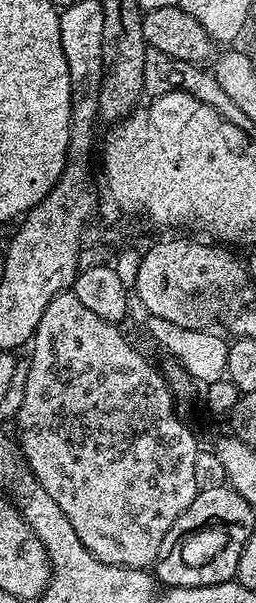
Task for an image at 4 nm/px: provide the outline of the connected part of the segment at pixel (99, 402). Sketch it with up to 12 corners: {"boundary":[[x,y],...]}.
{"boundary":[[44,308],[20,454],[96,560],[153,567],[198,442],[161,369]]}

